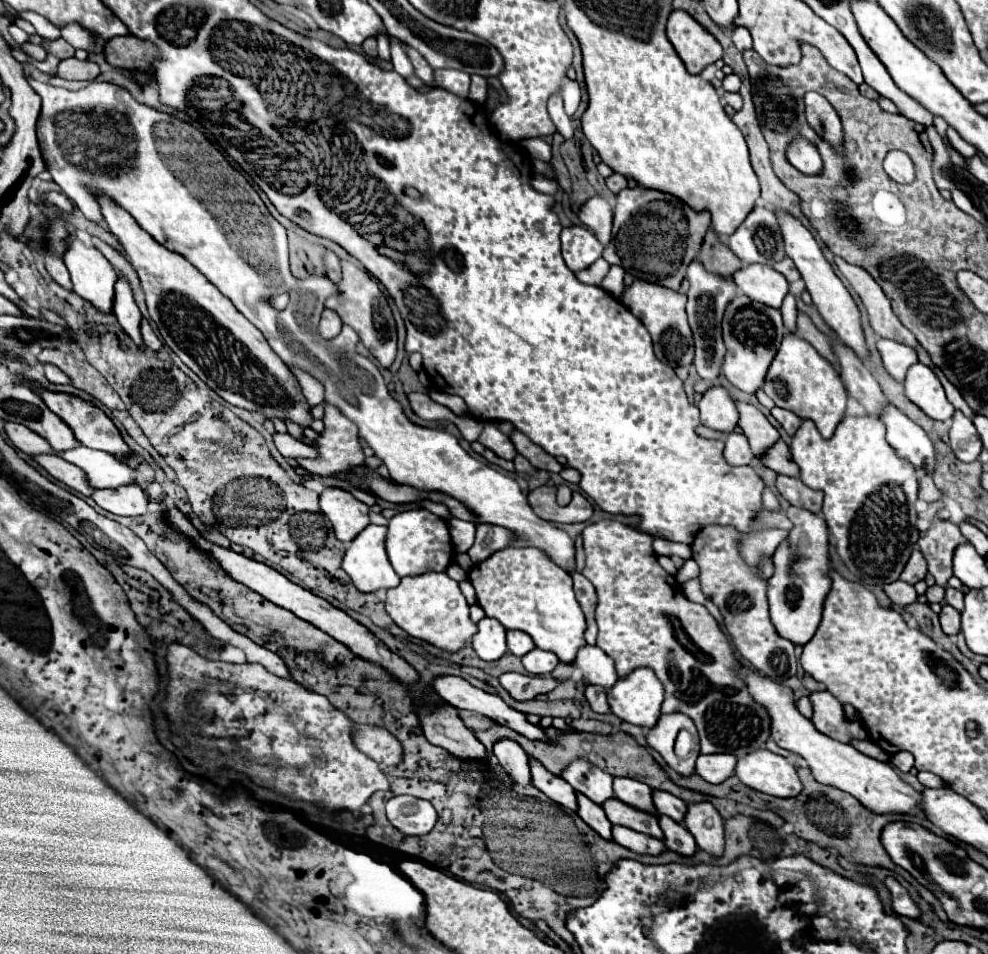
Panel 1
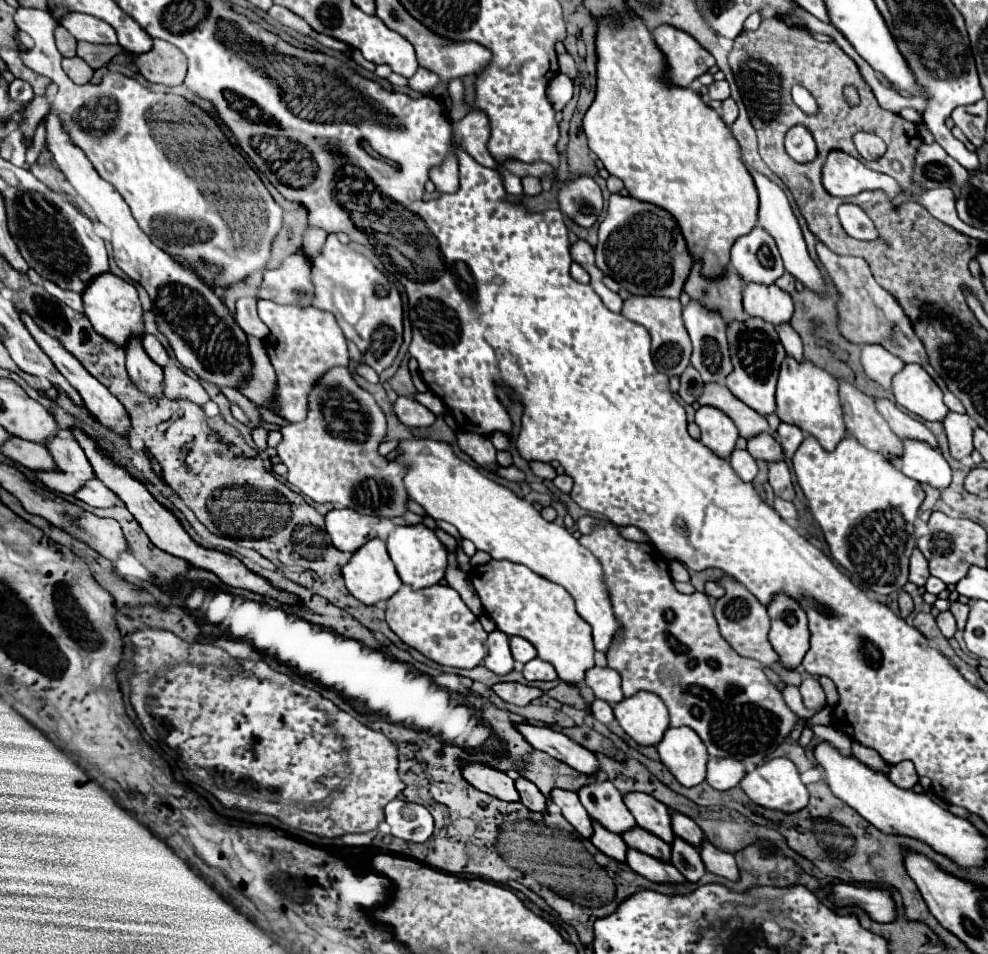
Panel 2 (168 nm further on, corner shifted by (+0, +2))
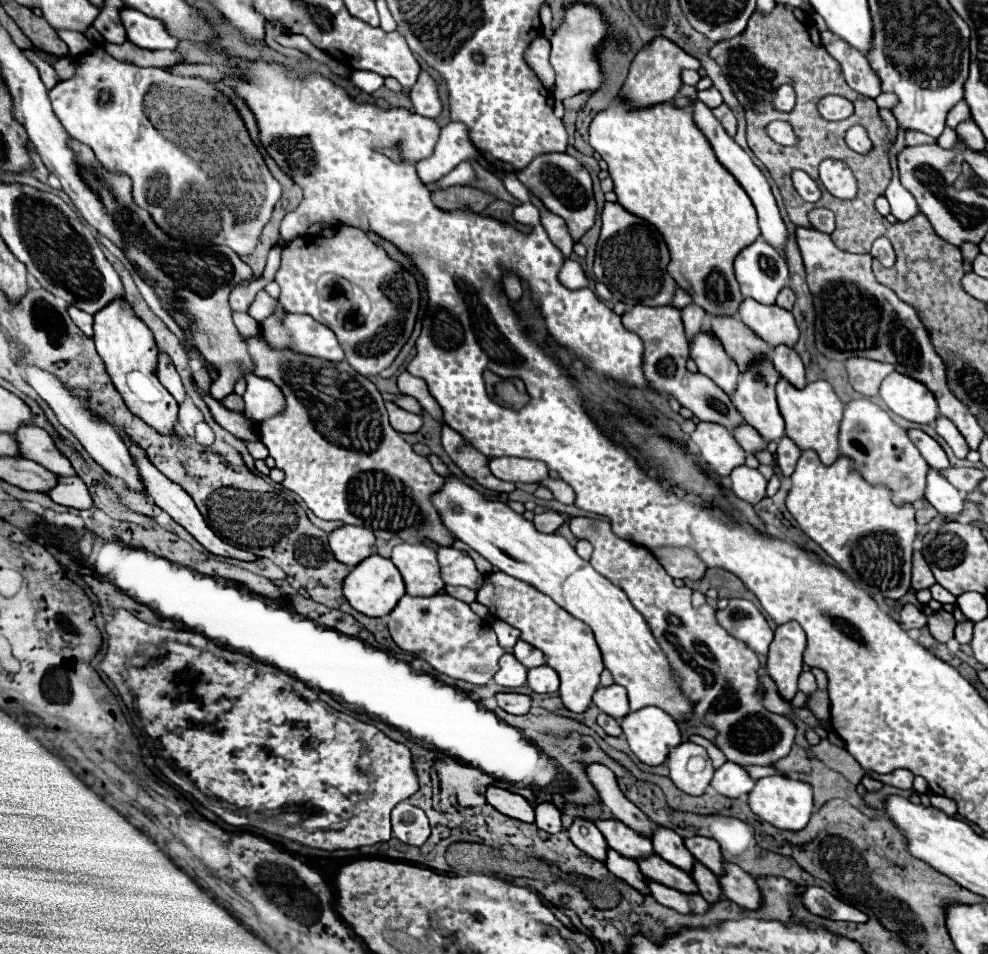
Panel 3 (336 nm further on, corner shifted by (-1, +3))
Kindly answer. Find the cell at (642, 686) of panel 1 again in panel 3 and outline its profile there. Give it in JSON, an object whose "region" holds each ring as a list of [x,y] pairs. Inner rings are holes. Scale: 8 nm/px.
{"region":[[[653,706],[625,716],[621,728],[631,752],[647,766],[661,766],[671,748],[681,744],[681,732],[675,720]]]}

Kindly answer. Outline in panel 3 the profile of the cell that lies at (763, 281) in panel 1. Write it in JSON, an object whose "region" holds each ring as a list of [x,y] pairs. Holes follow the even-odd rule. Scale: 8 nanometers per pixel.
{"region":[[[745,298],[739,308],[739,318],[773,348],[781,344],[793,348],[799,340],[799,328],[795,324],[795,318],[791,312],[785,312],[783,308],[763,306],[755,300]]]}

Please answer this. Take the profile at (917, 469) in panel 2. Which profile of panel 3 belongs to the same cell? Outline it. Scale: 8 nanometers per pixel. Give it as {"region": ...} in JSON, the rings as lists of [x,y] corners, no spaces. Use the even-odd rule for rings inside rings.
{"region":[[[931,468],[927,480],[927,502],[941,514],[945,520],[957,520],[965,508],[965,496],[953,488],[945,478],[939,476],[939,470]]]}

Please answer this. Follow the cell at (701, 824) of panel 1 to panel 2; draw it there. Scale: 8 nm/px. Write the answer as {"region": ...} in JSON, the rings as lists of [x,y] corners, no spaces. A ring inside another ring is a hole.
{"region":[[[704,839],[704,843],[700,845],[700,857],[702,857],[708,871],[712,871],[720,877],[726,877],[730,881],[738,879],[738,867],[736,867],[736,861],[734,861],[732,853],[720,851],[710,841]]]}

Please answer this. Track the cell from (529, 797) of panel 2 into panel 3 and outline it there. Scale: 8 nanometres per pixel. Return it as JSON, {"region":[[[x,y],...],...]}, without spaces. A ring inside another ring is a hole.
{"region":[[[549,802],[539,804],[535,806],[535,824],[549,834],[557,834],[561,832],[561,812]]]}

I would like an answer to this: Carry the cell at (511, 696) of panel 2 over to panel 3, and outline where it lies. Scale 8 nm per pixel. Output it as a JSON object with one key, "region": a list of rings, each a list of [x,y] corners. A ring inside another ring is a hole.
{"region":[[[501,692],[495,696],[497,704],[501,710],[515,714],[515,716],[523,716],[529,712],[531,708],[531,698],[525,694],[515,694],[515,692]]]}

